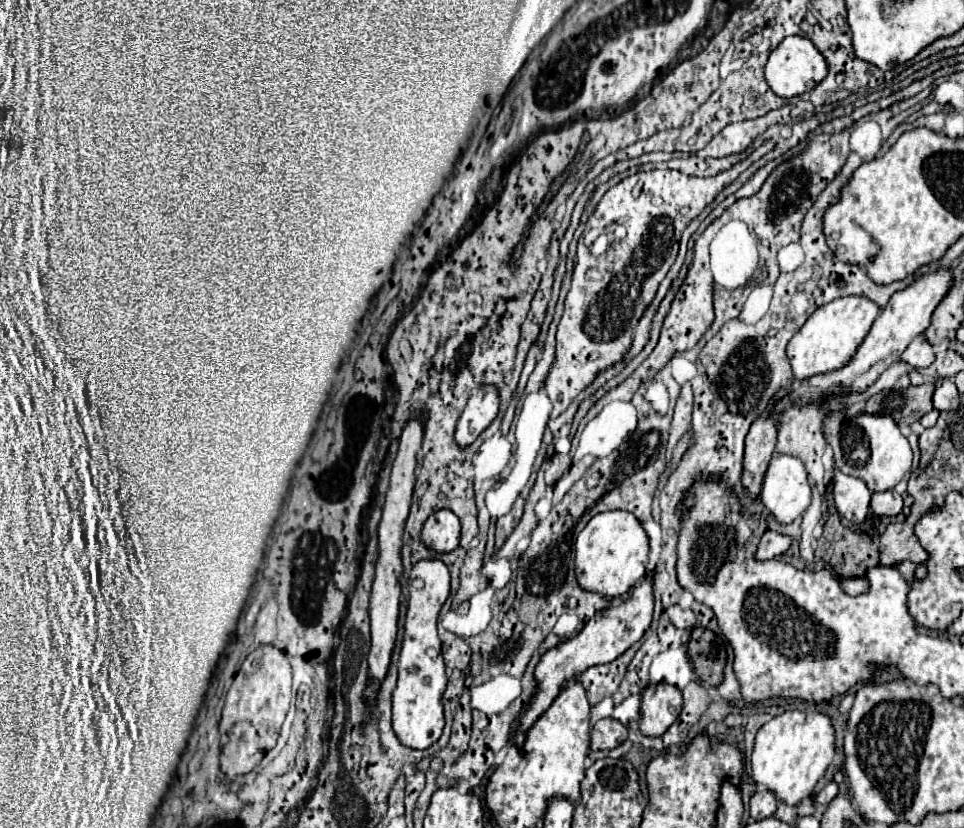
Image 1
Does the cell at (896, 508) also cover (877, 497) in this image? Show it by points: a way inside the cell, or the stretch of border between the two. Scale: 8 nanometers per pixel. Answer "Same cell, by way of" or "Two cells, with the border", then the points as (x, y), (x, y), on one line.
Same cell, by way of (887, 502)

